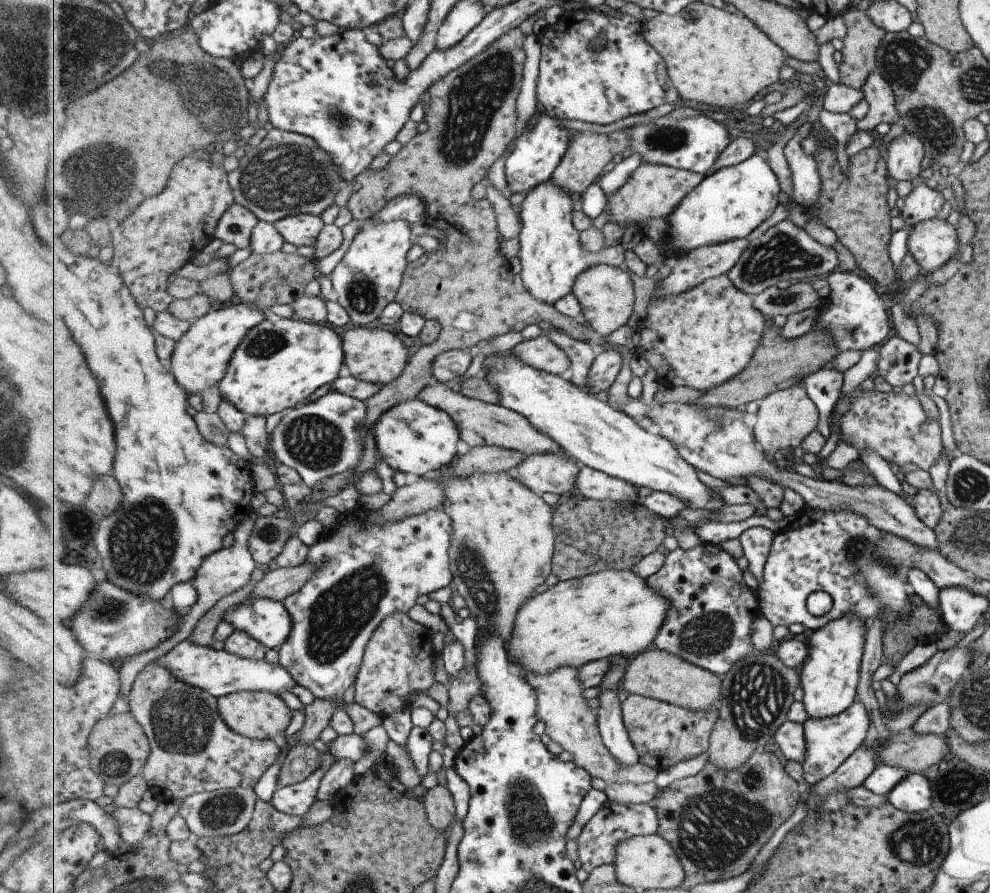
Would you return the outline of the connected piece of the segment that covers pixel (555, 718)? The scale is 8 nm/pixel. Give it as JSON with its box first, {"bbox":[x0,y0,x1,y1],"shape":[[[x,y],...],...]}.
{"bbox":[512,664,658,784],"shape":[[[512,664],[513,668],[519,672],[519,674],[522,675],[523,679],[526,679],[527,682],[531,682],[531,686],[535,686],[535,690],[538,691],[539,696],[539,704],[538,704],[538,710],[539,710],[539,720],[543,720],[546,723],[546,730],[545,733],[557,744],[561,746],[564,750],[567,752],[570,752],[572,754],[572,757],[574,759],[574,762],[577,762],[577,766],[581,766],[589,772],[592,776],[595,776],[596,778],[601,778],[605,783],[633,783],[633,784],[643,784],[648,782],[655,783],[655,780],[657,780],[658,777],[658,771],[655,770],[655,768],[649,768],[647,764],[643,764],[641,762],[637,762],[635,766],[623,766],[623,762],[619,762],[619,758],[615,758],[615,754],[611,754],[611,750],[607,748],[606,743],[603,740],[602,731],[600,730],[599,726],[599,717],[598,717],[598,711],[589,708],[589,702],[587,702],[587,698],[585,698],[585,688],[583,688],[583,682],[581,682],[581,678],[579,678],[579,669],[573,668],[573,666],[563,666],[561,670],[555,670],[555,674],[531,674],[531,672],[527,672],[527,670],[523,670],[523,668],[515,667]]]}

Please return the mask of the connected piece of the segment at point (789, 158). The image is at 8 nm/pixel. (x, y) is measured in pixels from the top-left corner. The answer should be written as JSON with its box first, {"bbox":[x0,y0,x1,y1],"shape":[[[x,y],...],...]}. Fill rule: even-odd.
{"bbox":[783,122,821,208],"shape":[[[810,122],[802,124],[796,134],[787,142],[783,153],[792,173],[793,200],[801,207],[811,206],[813,208],[821,192],[821,182],[817,176],[814,156],[807,154],[801,145],[803,139],[811,135],[811,130],[813,128]]]}

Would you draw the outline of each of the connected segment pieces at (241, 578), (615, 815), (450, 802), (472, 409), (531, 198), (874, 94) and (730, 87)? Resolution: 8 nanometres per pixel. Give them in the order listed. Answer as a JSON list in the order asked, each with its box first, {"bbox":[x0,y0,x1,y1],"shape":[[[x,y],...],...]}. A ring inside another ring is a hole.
[{"bbox":[119,512,259,696],"shape":[[[257,512],[247,517],[238,526],[238,529],[233,532],[233,545],[228,548],[223,547],[218,553],[207,556],[206,560],[201,565],[201,568],[199,568],[197,576],[195,576],[195,579],[192,581],[193,587],[197,592],[196,601],[187,608],[185,615],[182,617],[182,622],[178,624],[178,628],[173,635],[161,642],[155,648],[131,656],[125,663],[121,664],[119,670],[119,674],[121,674],[121,692],[119,692],[119,694],[123,694],[124,696],[127,694],[129,696],[132,685],[143,667],[160,656],[163,656],[163,654],[167,654],[167,652],[169,652],[169,650],[175,647],[179,642],[190,637],[197,622],[202,617],[209,614],[211,608],[221,601],[223,597],[238,594],[243,588],[245,588],[245,586],[247,586],[247,582],[251,582],[251,576],[253,576],[255,568],[257,568],[257,561],[255,560],[254,554],[251,554],[250,540],[257,520],[259,520],[259,514],[257,514]]]},{"bbox":[578,801,661,873],"shape":[[[606,801],[591,819],[585,824],[581,834],[578,837],[578,865],[587,873],[593,872],[603,865],[615,864],[615,858],[618,856],[617,850],[621,842],[627,838],[636,836],[649,836],[658,834],[661,819],[658,810],[647,803],[639,804],[619,804],[619,802]]]},{"bbox":[424,785,457,832],"shape":[[[437,785],[435,788],[427,790],[424,804],[429,822],[437,830],[445,832],[453,824],[455,814],[457,814],[457,804],[447,787]]]},{"bbox":[419,382,570,456],"shape":[[[435,382],[431,386],[425,386],[419,396],[419,400],[430,403],[437,410],[443,410],[445,414],[450,414],[455,419],[455,424],[462,431],[462,440],[472,448],[478,446],[499,446],[503,448],[513,448],[513,450],[521,450],[523,454],[557,454],[557,452],[565,452],[567,456],[570,454],[559,446],[551,436],[543,434],[543,431],[537,430],[530,420],[523,418],[521,414],[507,410],[507,407],[483,402],[475,398],[469,398],[462,391],[453,391],[451,387],[445,386],[443,382]]]},{"bbox":[518,177,625,305],"shape":[[[553,177],[549,181],[543,182],[542,185],[535,186],[527,193],[525,199],[518,207],[522,220],[522,231],[520,234],[520,253],[521,259],[521,276],[524,280],[527,290],[541,302],[554,305],[555,302],[565,298],[573,293],[575,284],[579,278],[587,273],[587,270],[601,266],[601,264],[611,264],[611,266],[624,265],[625,252],[621,244],[613,245],[609,248],[603,248],[599,252],[587,252],[586,247],[582,245],[580,232],[575,228],[574,211],[578,206],[578,198],[571,195],[569,191],[563,190],[558,183],[553,182]]]},{"bbox":[857,70,899,132],"shape":[[[877,70],[866,78],[862,95],[868,104],[868,110],[862,119],[857,120],[857,131],[871,132],[880,122],[899,122],[892,90]]]},{"bbox":[643,2,788,108],"shape":[[[703,2],[687,6],[681,13],[659,13],[655,18],[647,18],[643,22],[643,36],[655,50],[662,54],[667,65],[667,74],[671,82],[679,89],[683,100],[717,106],[719,108],[735,108],[750,103],[751,98],[765,92],[779,80],[781,68],[786,65],[788,54],[758,25],[746,15],[739,16],[729,10],[721,10]]]}]

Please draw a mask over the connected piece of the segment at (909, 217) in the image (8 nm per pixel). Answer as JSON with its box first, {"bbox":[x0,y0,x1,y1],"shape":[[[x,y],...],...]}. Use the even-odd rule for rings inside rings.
{"bbox":[900,183,943,226],"shape":[[[929,183],[917,184],[903,198],[904,205],[900,217],[906,226],[915,225],[917,222],[933,219],[943,206],[943,196]]]}

